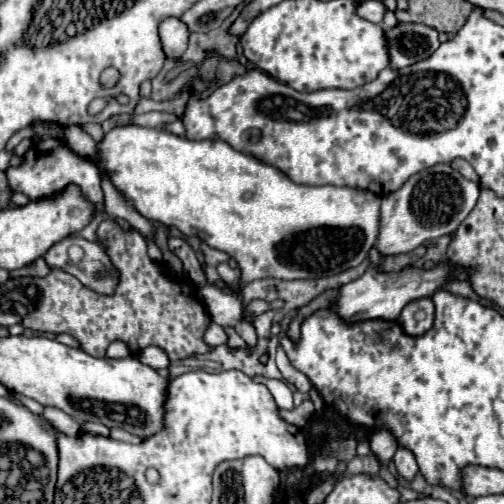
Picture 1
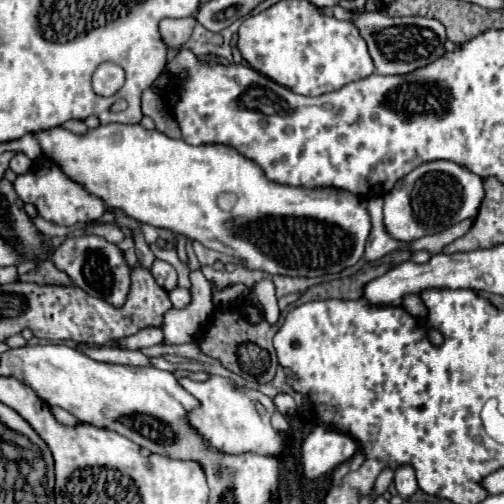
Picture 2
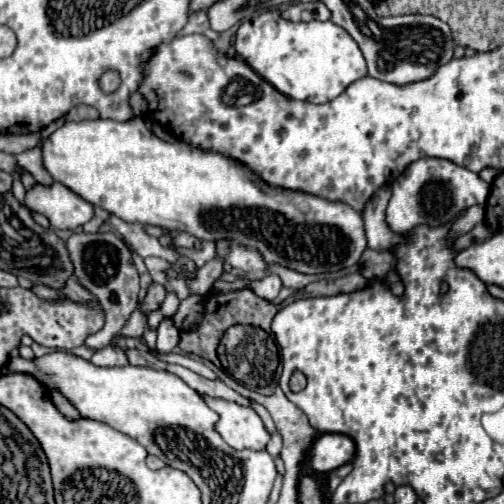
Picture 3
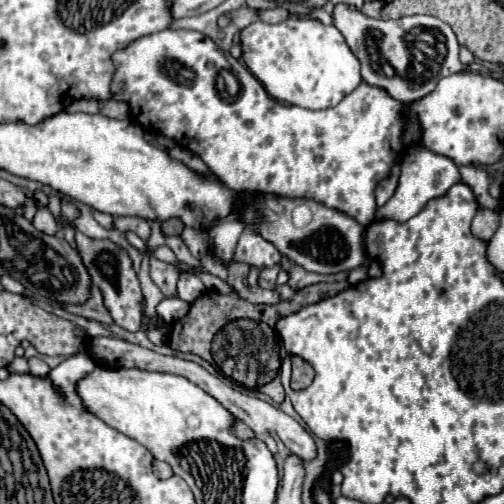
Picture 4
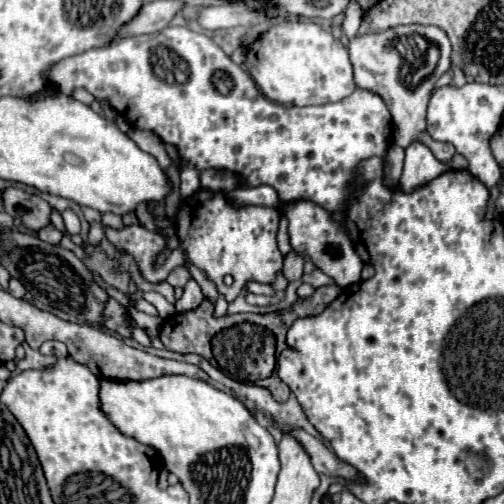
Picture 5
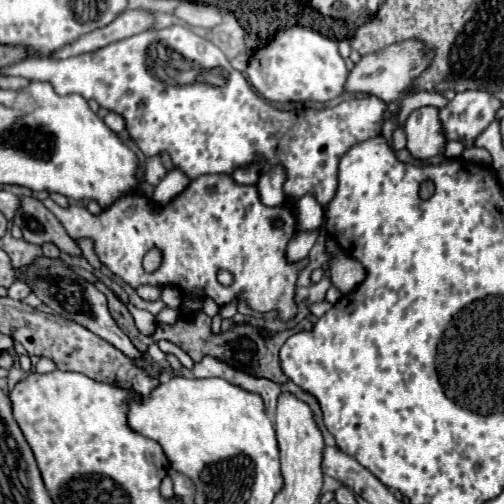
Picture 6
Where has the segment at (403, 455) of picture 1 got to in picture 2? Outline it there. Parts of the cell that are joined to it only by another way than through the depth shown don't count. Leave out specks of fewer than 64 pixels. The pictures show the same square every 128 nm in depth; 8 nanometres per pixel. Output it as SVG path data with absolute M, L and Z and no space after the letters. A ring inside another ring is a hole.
M402 464L394 470L394 484L396 484L396 490L400 496L404 498L410 498L416 490L418 490L418 484L416 484L416 472L412 466L408 464Z

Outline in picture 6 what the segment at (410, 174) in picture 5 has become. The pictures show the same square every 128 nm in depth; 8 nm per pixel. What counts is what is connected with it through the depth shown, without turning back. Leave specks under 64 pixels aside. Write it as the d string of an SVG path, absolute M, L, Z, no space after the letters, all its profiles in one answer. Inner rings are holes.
M426 106L426 108L418 108L414 110L406 124L404 124L404 132L406 132L406 148L412 154L412 158L416 160L428 160L432 156L444 154L444 132L440 132L440 120L436 116L438 108Z

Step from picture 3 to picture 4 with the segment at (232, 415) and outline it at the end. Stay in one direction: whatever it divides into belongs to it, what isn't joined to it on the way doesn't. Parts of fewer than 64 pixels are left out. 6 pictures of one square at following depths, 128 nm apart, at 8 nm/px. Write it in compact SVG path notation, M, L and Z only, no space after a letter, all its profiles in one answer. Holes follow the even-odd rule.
M234 418L230 430L232 430L232 434L234 434L236 438L240 438L240 440L252 440L252 438L256 438L254 430L252 430L248 424L244 424L242 420L238 420L238 418Z

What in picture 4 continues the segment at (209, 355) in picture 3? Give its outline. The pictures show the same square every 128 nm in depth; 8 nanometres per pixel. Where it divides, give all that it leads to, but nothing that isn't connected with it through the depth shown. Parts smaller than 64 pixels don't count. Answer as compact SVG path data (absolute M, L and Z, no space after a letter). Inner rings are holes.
M214 290L206 292L204 296L200 296L200 300L196 300L192 306L190 306L190 312L172 324L170 328L170 336L168 336L168 346L174 348L174 350L180 350L180 352L192 352L192 354L198 354L200 358L204 360L212 360L212 354L210 354L210 342L214 338L214 334L226 324L226 322L232 322L236 318L256 318L256 320L262 320L266 324L276 324L276 304L274 306L258 306L258 304L252 304L244 298L240 298L236 292L234 294L218 294Z

